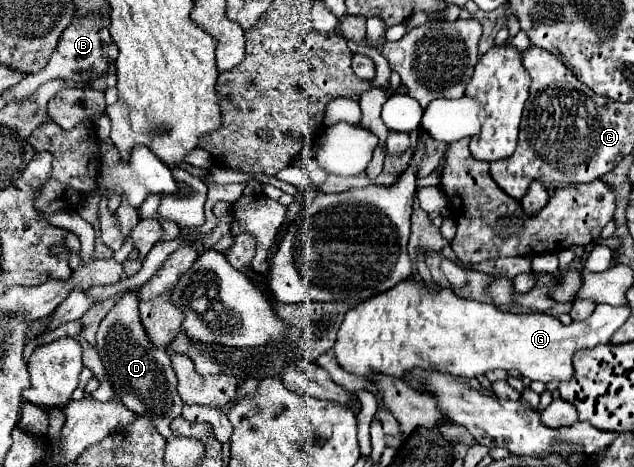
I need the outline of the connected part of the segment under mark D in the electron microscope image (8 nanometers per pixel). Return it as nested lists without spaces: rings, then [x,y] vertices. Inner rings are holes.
[[[134,290],[124,292],[124,296],[100,322],[100,328],[96,332],[96,350],[106,366],[108,376],[112,378],[116,398],[122,400],[138,416],[156,418],[152,422],[168,442],[168,438],[174,436],[170,424],[180,416],[184,403],[176,390],[176,374],[170,366],[168,352],[154,348],[146,336],[138,314],[138,296]]]

